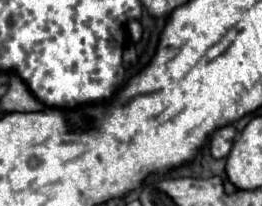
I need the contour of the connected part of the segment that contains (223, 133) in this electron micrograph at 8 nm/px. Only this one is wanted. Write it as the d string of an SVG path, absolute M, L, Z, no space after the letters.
M223 126L219 130L215 130L211 134L211 142L209 142L209 152L213 158L225 158L231 150L233 138L235 138L235 128L233 126Z

